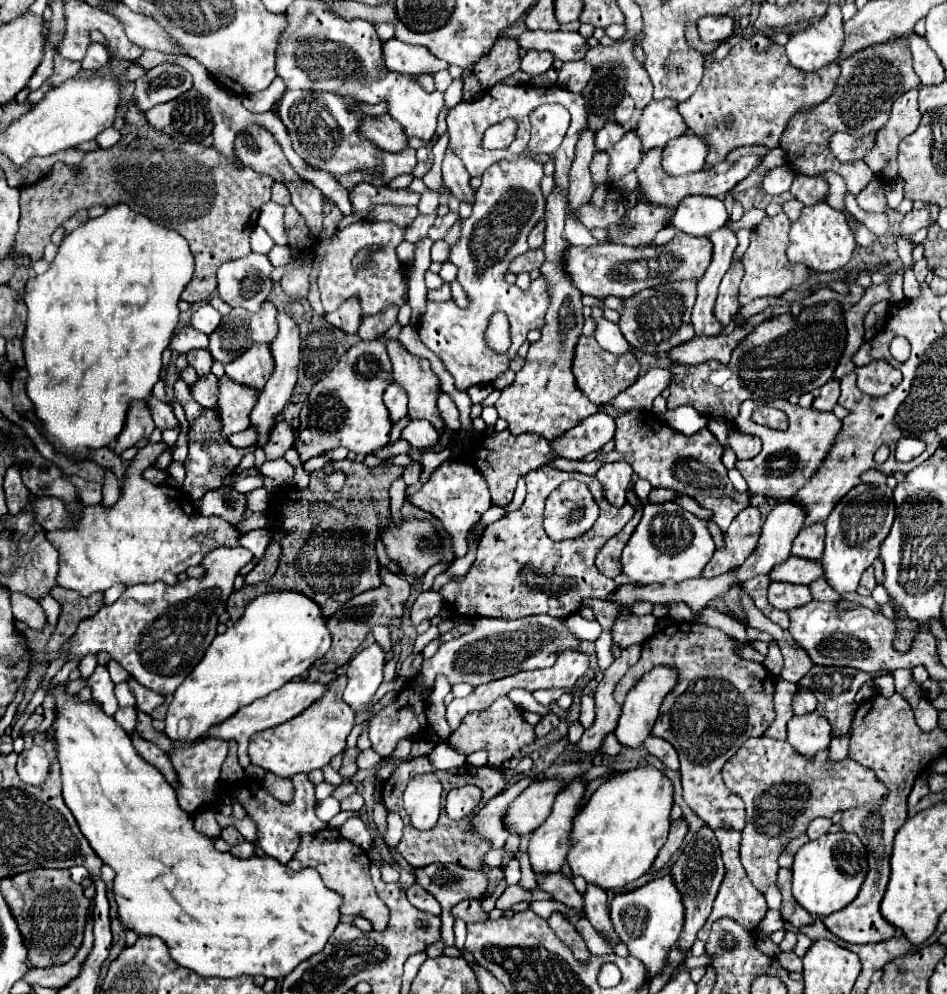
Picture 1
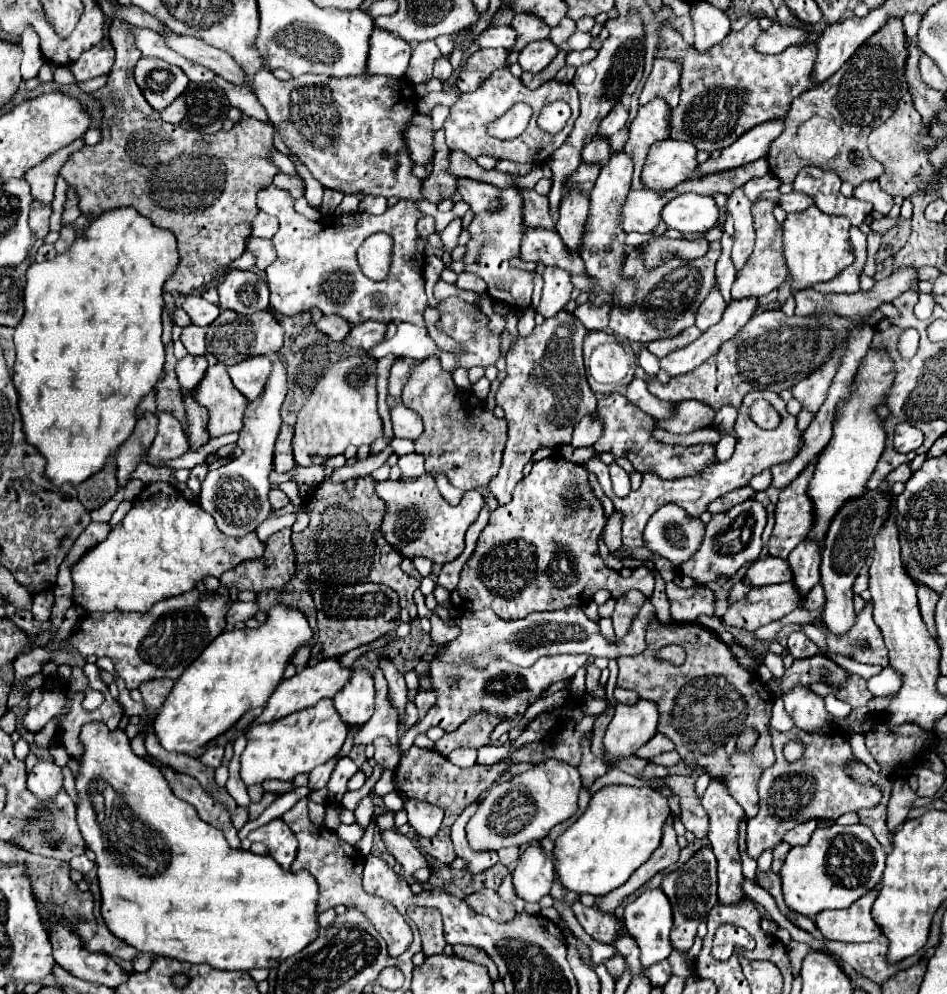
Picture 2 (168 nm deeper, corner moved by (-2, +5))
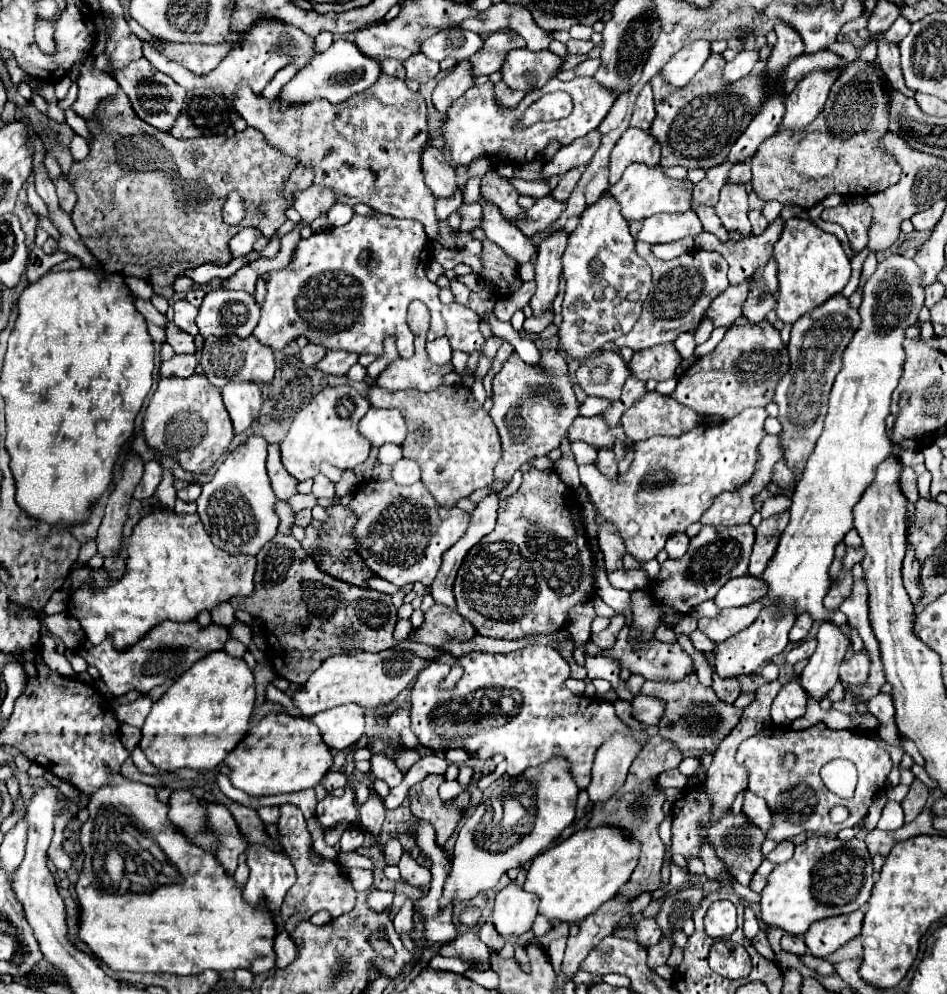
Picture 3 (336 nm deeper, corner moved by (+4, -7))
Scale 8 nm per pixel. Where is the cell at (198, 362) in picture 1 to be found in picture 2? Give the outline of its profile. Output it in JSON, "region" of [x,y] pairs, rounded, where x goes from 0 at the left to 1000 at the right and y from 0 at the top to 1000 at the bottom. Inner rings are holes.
{"region":[[[199,326],[196,330],[192,330],[192,336],[190,336],[190,342],[192,346],[196,348],[199,356],[205,356],[205,358],[213,358],[218,356],[218,344],[215,344],[215,330],[207,328],[207,326]]]}

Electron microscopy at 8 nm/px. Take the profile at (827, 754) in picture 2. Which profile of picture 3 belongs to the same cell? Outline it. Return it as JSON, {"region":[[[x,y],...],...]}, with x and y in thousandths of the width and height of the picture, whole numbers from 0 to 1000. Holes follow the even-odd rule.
{"region":[[[868,726],[843,736],[817,730],[807,738],[794,740],[781,748],[777,757],[777,767],[781,767],[790,775],[790,785],[792,785],[790,795],[811,807],[815,819],[815,833],[809,837],[809,843],[817,847],[826,847],[847,837],[883,841],[889,833],[904,831],[917,819],[917,811],[923,797],[929,799],[936,793],[936,783],[942,775],[940,759],[927,753],[923,744],[908,740],[906,736],[900,734],[876,734]],[[828,757],[838,757],[843,761],[843,769],[834,777],[828,777],[824,773],[824,759]],[[881,763],[893,763],[902,767],[906,775],[908,783],[900,805],[889,805],[883,799],[879,799],[866,783],[866,773]],[[885,809],[893,811],[898,817],[898,821],[889,829],[881,829],[876,825],[876,815]]]}

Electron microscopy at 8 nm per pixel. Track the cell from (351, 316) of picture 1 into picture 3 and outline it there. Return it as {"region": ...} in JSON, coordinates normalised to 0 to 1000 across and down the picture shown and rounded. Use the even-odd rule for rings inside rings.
{"region":[[[325,344],[325,346],[319,350],[319,364],[321,364],[323,368],[332,368],[334,364],[338,364],[338,362],[342,360],[344,354],[346,354],[346,352],[342,352],[342,348]]]}

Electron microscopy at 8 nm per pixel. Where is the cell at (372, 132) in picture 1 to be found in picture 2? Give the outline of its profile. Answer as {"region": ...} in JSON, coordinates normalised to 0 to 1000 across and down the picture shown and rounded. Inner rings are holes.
{"region":[[[439,115],[429,131],[429,143],[433,149],[433,157],[439,165],[454,165],[458,159],[458,129],[456,119],[452,115]]]}

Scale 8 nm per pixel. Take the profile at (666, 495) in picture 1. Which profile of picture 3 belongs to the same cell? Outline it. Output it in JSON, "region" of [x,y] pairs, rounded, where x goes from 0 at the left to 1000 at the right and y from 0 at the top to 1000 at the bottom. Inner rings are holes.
{"region":[[[788,410],[781,416],[777,416],[773,423],[765,423],[756,429],[737,429],[718,441],[703,441],[693,439],[684,441],[672,447],[667,473],[659,479],[653,479],[650,483],[640,481],[634,477],[634,473],[627,467],[612,469],[612,483],[621,491],[623,501],[627,509],[631,511],[634,519],[640,525],[646,525],[657,539],[657,545],[661,549],[661,557],[667,557],[674,565],[691,563],[693,557],[701,551],[701,545],[705,537],[710,535],[722,535],[729,527],[737,525],[739,519],[752,509],[754,501],[762,495],[779,493],[784,487],[788,487],[800,465],[803,465],[803,443],[809,439],[807,435],[807,423],[811,421],[807,410]]]}

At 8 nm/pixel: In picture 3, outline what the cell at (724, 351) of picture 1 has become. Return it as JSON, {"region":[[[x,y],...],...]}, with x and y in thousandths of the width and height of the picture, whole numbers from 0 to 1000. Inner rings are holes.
{"region":[[[695,346],[682,352],[676,352],[669,356],[669,360],[663,364],[667,378],[676,382],[693,382],[700,384],[710,380],[714,370],[718,368],[720,360],[714,356],[712,346]]]}

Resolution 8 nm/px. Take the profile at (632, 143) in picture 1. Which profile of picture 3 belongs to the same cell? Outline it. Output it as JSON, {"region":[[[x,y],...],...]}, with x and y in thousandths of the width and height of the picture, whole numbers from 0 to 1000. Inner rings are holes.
{"region":[[[636,195],[634,201],[629,201],[621,211],[612,215],[612,225],[602,235],[600,247],[593,256],[593,278],[598,282],[598,296],[593,306],[596,324],[591,326],[591,350],[604,360],[617,362],[619,358],[636,352],[642,344],[667,332],[667,328],[672,326],[678,304],[688,288],[688,274],[686,268],[669,254],[669,243],[672,241],[663,231],[663,223],[659,223],[655,215],[655,207],[650,207],[650,201],[642,199],[642,195]]]}

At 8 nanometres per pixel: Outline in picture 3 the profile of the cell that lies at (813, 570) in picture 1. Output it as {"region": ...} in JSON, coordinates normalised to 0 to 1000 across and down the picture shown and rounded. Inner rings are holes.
{"region":[[[786,579],[786,581],[773,581],[773,586],[767,586],[767,590],[756,598],[754,606],[758,612],[773,612],[773,610],[788,610],[807,600],[807,586],[798,579]]]}

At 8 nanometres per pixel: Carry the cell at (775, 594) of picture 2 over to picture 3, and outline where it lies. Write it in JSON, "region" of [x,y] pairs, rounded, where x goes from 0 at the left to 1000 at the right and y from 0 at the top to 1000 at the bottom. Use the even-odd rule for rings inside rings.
{"region":[[[803,606],[781,610],[781,612],[765,612],[752,624],[746,624],[746,622],[737,624],[737,634],[741,634],[754,646],[765,646],[773,642],[773,638],[788,634],[800,622],[805,612],[807,610],[803,610]]]}

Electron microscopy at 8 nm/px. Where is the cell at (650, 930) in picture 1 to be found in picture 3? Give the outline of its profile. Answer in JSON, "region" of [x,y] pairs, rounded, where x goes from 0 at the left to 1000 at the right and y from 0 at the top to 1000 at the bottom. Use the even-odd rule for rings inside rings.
{"region":[[[678,924],[678,926],[674,926],[672,932],[669,932],[669,936],[672,936],[672,948],[676,952],[680,952],[680,954],[686,954],[686,952],[695,950],[695,946],[699,944],[699,938],[697,938],[697,934],[695,934],[695,930],[693,930],[691,924]]]}

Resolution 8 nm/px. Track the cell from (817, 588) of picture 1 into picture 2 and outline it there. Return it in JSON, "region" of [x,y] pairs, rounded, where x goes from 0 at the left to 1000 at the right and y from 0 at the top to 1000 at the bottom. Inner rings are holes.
{"region":[[[864,588],[864,590],[860,590],[860,594],[855,594],[855,598],[851,600],[851,604],[849,604],[847,612],[851,612],[851,614],[862,614],[862,612],[870,610],[870,606],[872,606],[870,594],[868,594],[868,590]]]}

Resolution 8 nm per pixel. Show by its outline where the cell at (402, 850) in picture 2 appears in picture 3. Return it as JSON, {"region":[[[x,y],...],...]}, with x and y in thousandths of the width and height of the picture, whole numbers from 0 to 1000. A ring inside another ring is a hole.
{"region":[[[393,797],[389,807],[380,811],[380,829],[382,829],[382,835],[384,837],[391,837],[391,845],[393,845],[393,851],[403,851],[401,849],[401,833],[403,833],[403,827],[405,827],[405,809],[403,805]]]}

